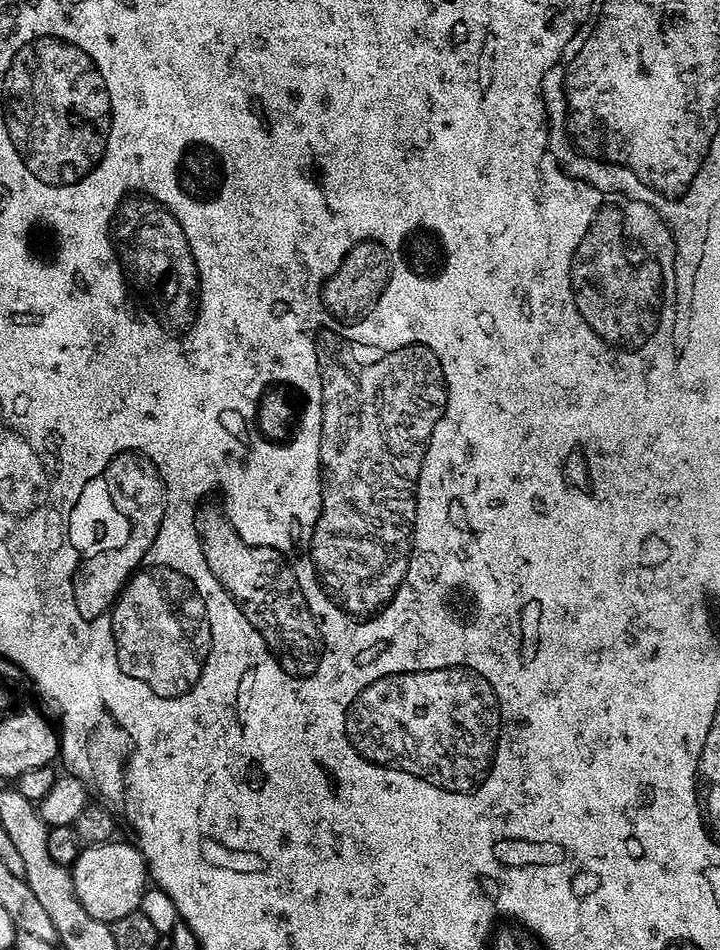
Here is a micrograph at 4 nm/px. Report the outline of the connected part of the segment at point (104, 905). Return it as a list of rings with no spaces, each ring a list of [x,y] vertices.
[[[113,842],[93,848],[84,848],[81,856],[76,860],[76,868],[71,869],[74,886],[90,918],[110,925],[141,911],[144,894],[150,888],[148,864],[139,847],[135,843],[120,843]]]

